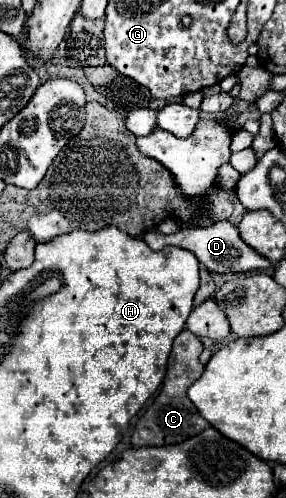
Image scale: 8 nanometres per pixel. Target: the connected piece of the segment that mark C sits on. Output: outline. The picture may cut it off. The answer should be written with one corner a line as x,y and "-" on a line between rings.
182,330
176,340
174,340
174,348
170,354
170,362
168,362
168,372
166,378
162,382
160,394
156,396
154,404
150,406
150,410
146,410
132,434
132,444
134,446
166,446
166,444
178,444
184,442
196,434
200,434
206,426
210,426
198,412
198,408
190,402
190,398
186,396
186,390
192,386
192,382
196,382
202,376
204,366
200,364
198,356
204,350
204,344
190,332
190,330

